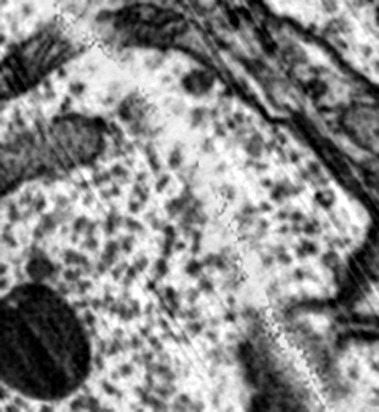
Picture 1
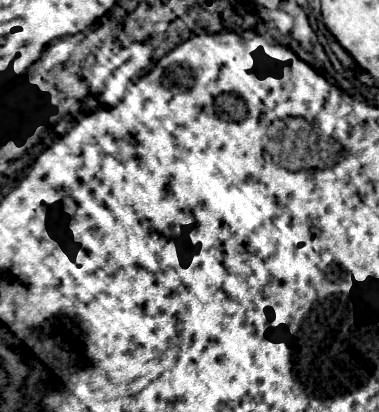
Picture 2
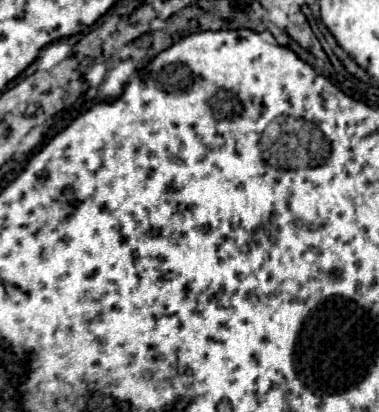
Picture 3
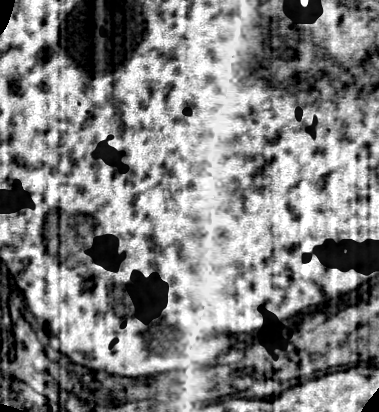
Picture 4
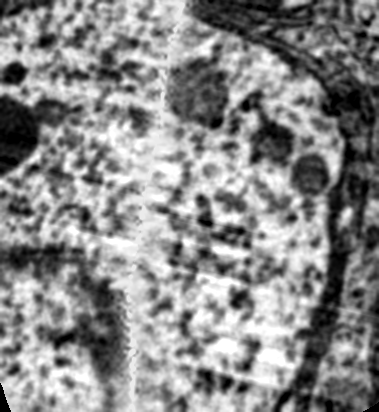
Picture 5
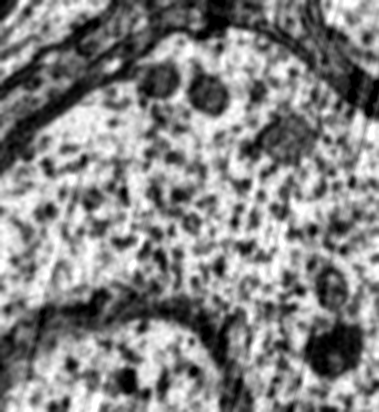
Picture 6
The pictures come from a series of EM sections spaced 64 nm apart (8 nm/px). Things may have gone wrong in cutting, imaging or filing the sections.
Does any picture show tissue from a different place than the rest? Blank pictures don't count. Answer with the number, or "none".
none

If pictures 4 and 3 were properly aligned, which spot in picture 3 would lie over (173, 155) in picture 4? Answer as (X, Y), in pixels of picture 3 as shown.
(226, 255)

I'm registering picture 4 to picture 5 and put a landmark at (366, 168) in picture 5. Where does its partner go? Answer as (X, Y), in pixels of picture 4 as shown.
(171, 396)

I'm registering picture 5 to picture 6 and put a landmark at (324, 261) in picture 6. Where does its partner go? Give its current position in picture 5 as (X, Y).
(78, 106)

